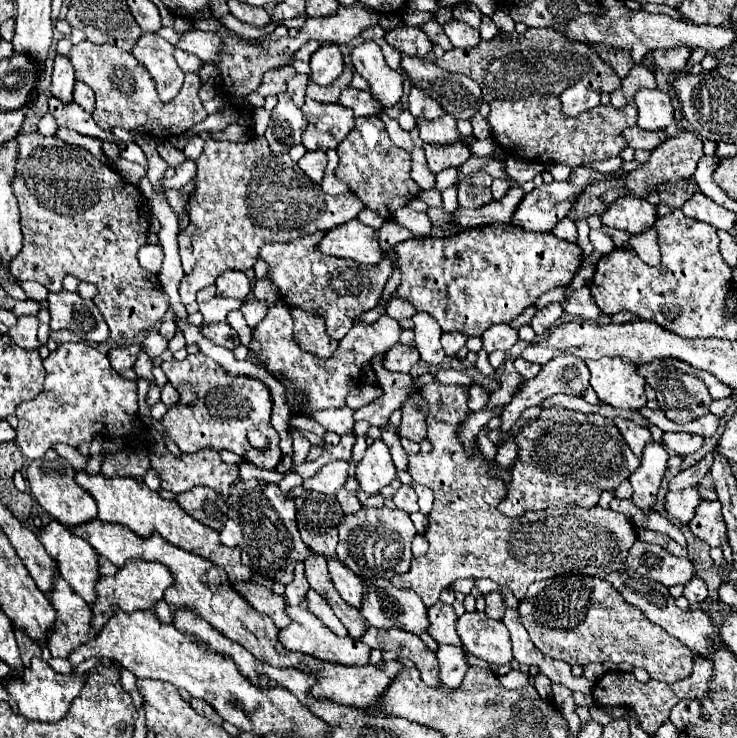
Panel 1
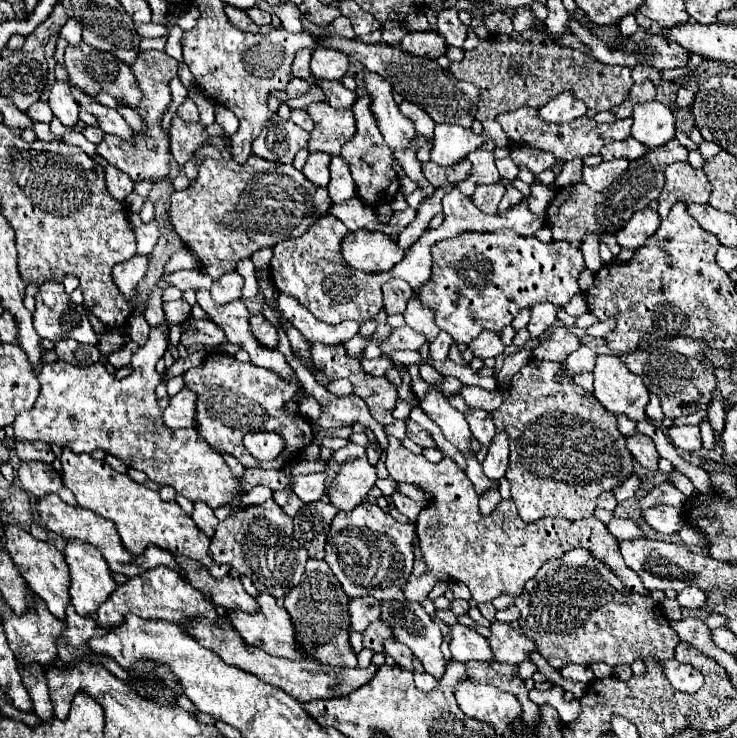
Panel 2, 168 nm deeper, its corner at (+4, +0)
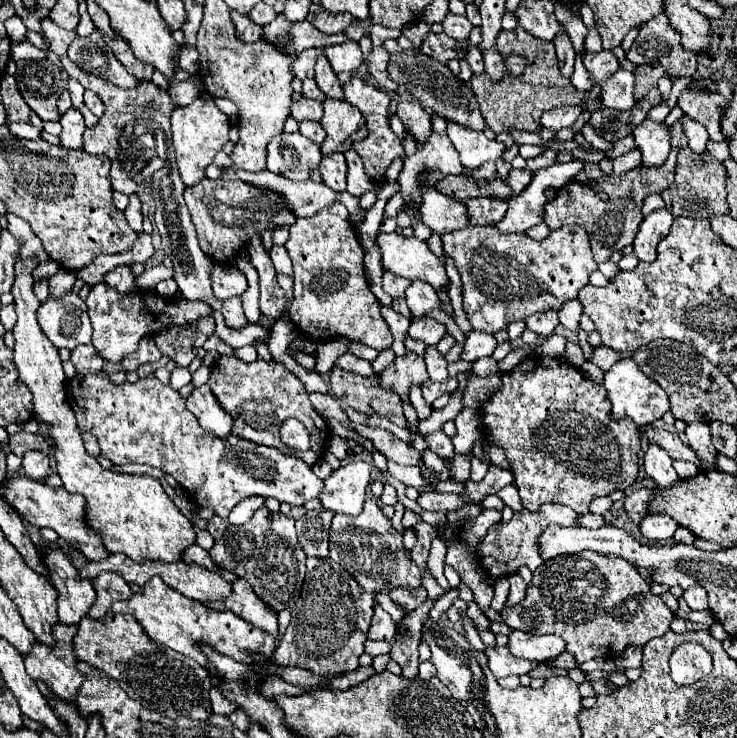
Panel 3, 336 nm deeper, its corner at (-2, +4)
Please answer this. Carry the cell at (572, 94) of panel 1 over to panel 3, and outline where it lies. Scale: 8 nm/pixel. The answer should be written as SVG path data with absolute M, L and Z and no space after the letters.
M566 106L566 108L554 108L550 112L542 114L542 128L550 128L554 132L562 130L562 128L570 128L574 126L574 122L578 120L578 116L582 114L582 108L578 106Z

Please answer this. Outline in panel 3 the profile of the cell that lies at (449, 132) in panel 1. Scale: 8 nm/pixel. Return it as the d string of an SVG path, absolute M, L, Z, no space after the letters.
M448 122L448 136L452 144L458 148L462 166L466 170L480 168L488 160L502 158L506 146L496 140L488 140L484 132L476 132L472 128L466 128L456 122Z

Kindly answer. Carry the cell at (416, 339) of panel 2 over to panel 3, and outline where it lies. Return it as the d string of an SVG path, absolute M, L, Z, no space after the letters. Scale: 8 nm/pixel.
M420 318L420 320L412 320L410 324L410 336L422 340L424 344L438 344L448 332L446 326L438 320L432 318Z

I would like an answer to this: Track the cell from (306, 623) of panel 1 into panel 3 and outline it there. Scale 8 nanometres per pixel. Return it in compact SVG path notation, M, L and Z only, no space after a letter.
M242 578L232 582L230 596L204 604L214 610L232 610L236 616L244 618L256 628L262 628L264 632L270 632L270 636L278 638L278 614L270 612L270 608L266 608L266 604L262 604L262 600L254 596L250 584Z

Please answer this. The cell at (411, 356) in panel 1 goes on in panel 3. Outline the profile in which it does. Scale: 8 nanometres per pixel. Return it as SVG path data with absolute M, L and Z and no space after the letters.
M342 354L336 358L334 362L336 368L342 368L346 372L356 372L356 374L362 374L362 376L372 376L372 366L368 360L362 360L362 358L356 358L354 354Z

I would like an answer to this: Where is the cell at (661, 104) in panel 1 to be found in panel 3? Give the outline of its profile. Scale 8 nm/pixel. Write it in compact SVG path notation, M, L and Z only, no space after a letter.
M644 120L636 130L636 148L642 154L642 166L662 166L670 152L670 130L652 120Z

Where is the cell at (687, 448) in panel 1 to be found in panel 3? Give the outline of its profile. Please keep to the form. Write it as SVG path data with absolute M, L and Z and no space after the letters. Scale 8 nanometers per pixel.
M692 422L686 426L686 440L688 446L696 452L698 460L704 462L702 468L704 470L712 470L716 468L716 448L712 446L712 434L710 434L710 426L704 422Z

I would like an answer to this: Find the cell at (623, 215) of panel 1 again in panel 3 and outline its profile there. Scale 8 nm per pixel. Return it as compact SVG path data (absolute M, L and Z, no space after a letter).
M666 208L654 210L644 218L644 222L640 224L638 236L634 240L634 254L642 262L656 260L656 246L670 232L672 220L674 220L674 216Z

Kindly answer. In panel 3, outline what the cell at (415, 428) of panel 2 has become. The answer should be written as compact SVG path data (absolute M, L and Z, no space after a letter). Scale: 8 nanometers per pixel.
M434 432L430 436L426 436L426 442L430 446L432 452L436 452L440 458L454 458L454 446L452 440L444 434L444 432Z

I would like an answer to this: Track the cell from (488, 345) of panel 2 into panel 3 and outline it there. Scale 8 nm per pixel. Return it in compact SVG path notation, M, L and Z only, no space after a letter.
M472 330L472 332L468 332L468 336L466 336L466 342L464 342L464 350L462 350L462 354L460 354L460 360L476 362L478 358L492 356L496 344L498 344L498 342L494 340L494 336L486 334L486 332L480 332L480 330Z

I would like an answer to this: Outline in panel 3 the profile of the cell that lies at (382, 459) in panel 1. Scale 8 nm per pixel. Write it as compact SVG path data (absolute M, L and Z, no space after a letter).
M352 460L346 466L334 470L318 494L322 510L358 516L366 500L366 488L370 484L370 464L364 460Z

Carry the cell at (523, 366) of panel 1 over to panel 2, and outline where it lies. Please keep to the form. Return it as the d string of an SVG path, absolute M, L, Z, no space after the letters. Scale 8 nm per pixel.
M532 358L518 374L514 374L512 384L510 384L508 400L496 412L492 412L496 430L508 430L508 434L510 434L510 464L508 464L508 470L506 470L506 478L510 480L512 500L514 500L514 504L518 508L518 514L520 514L520 518L524 522L536 522L536 520L540 520L544 516L562 516L562 518L568 518L568 520L590 518L594 514L594 508L596 508L596 498L602 492L614 490L624 480L628 480L628 476L632 476L632 468L634 468L632 466L632 454L624 446L624 436L616 428L616 418L604 406L600 406L600 402L596 402L594 396L586 394L572 380L556 380L556 376L560 376L560 362L542 362L542 360Z

